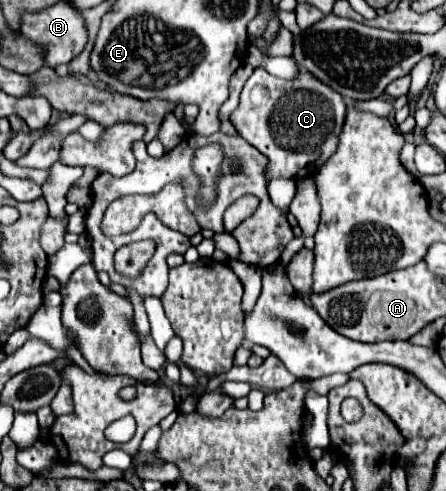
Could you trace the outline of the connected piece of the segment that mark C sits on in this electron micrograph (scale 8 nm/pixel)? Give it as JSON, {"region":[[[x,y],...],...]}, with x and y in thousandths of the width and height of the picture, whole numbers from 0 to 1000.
{"region":[[[594,141],[567,145],[540,185],[536,218],[518,230],[518,251],[536,275],[603,324],[612,360],[648,365],[706,356],[715,348],[756,299],[769,246],[774,210],[756,185],[693,149],[670,149],[661,165],[639,165],[603,153]]]}

